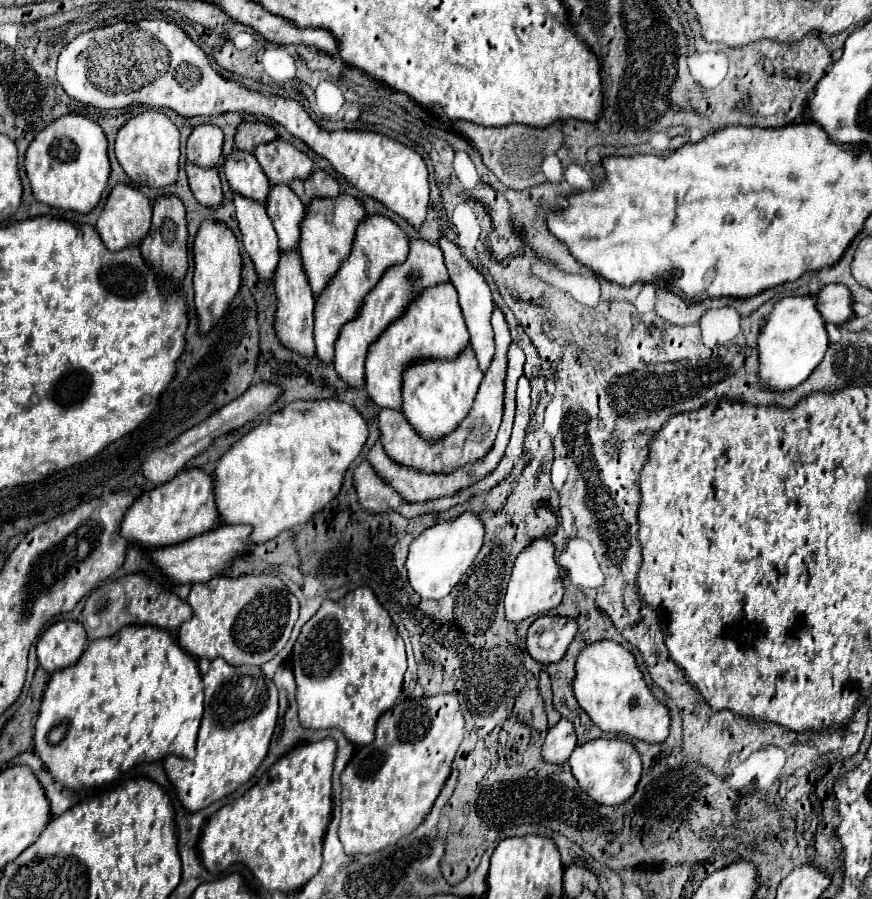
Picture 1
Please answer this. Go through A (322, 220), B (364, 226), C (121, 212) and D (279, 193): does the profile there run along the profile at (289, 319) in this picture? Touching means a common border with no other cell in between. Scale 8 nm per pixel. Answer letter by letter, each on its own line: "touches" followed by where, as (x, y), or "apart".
A: touches (305, 272)
B: touches (312, 325)
C: apart
D: touches (288, 249)

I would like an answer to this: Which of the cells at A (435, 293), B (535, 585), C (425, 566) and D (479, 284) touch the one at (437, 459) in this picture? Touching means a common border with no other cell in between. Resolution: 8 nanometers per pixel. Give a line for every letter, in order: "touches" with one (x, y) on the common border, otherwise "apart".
A: touches (390, 407)
B: apart
C: apart
D: touches (492, 338)

